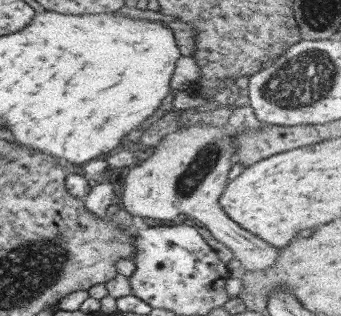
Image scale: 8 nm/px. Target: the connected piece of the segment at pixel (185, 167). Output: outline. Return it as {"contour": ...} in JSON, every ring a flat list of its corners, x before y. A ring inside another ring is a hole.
{"contour":[[194,124,190,127,170,131,153,149,146,160,128,171,122,193,122,207,130,216,172,221,186,215,193,221,204,224,216,241,232,251,234,260,240,261,246,270,264,271,271,268,278,259,280,249,268,246,266,242,242,229,230,220,222,206,220,197,228,183,228,174,235,164,237,149,233,144,236,132,226,126]]}

